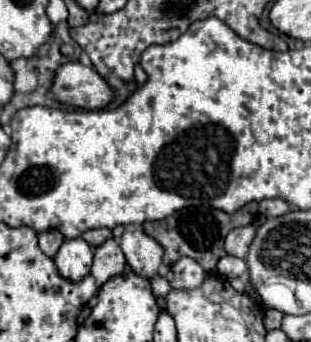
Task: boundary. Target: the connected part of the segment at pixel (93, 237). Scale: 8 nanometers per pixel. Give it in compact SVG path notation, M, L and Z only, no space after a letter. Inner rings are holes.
M89 229L89 231L85 231L81 237L83 237L91 247L97 247L97 245L101 245L105 239L111 237L111 229Z

